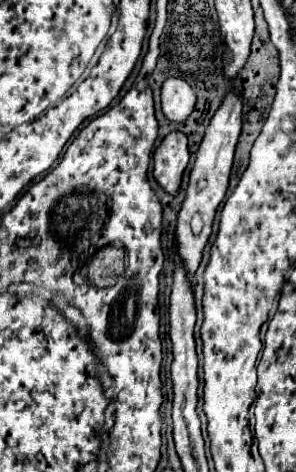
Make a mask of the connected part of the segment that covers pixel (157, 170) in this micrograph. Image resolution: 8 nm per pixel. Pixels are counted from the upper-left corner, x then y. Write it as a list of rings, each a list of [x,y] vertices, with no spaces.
[[[174,130],[154,150],[154,178],[170,194],[176,194],[182,172],[188,166],[188,136],[182,130]]]

